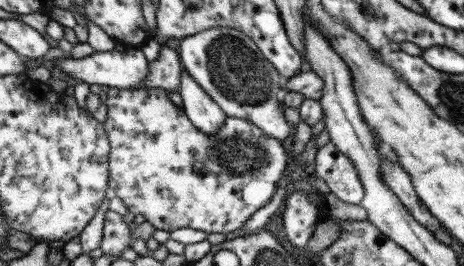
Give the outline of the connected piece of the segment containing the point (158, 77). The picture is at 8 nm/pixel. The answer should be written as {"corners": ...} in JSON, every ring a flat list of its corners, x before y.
{"corners":[[162,46,160,55,150,62,150,72,144,78,146,88,164,88,180,93,183,65,180,62,178,51]]}

